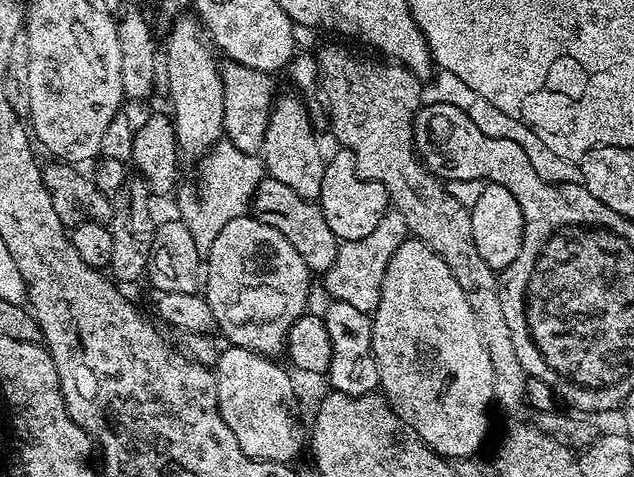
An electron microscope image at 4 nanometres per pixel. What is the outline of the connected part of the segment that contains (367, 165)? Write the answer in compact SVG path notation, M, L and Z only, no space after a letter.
M326 46L322 51L317 51L316 57L324 86L326 82L330 126L334 129L337 145L354 154L356 168L363 178L384 184L393 209L404 216L407 231L421 242L427 242L448 264L448 268L452 268L456 280L464 288L464 294L478 317L484 348L488 348L492 360L497 405L502 405L514 417L511 419L532 419L539 430L571 448L589 446L600 433L599 427L594 427L589 417L575 416L573 413L558 414L557 409L533 410L526 403L524 371L518 363L516 344L512 344L508 320L504 318L499 275L484 262L473 240L467 203L462 203L456 195L446 191L447 183L428 169L414 145L414 119L424 106L423 79L414 75L407 66L393 60L369 62L366 58L357 58L342 46Z

